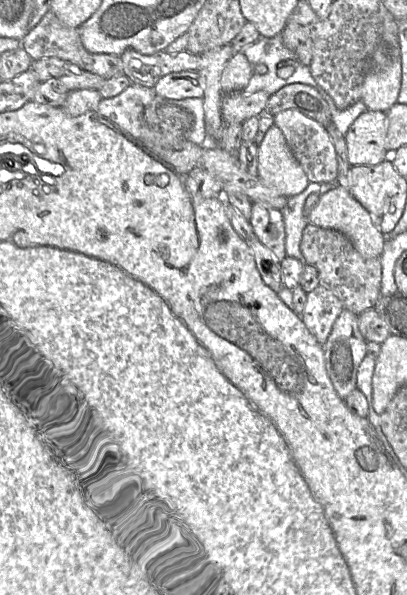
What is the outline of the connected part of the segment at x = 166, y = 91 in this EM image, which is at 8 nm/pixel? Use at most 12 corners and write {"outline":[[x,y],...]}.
{"outline":[[197,71],[174,72],[154,86],[164,99],[203,98]]}

